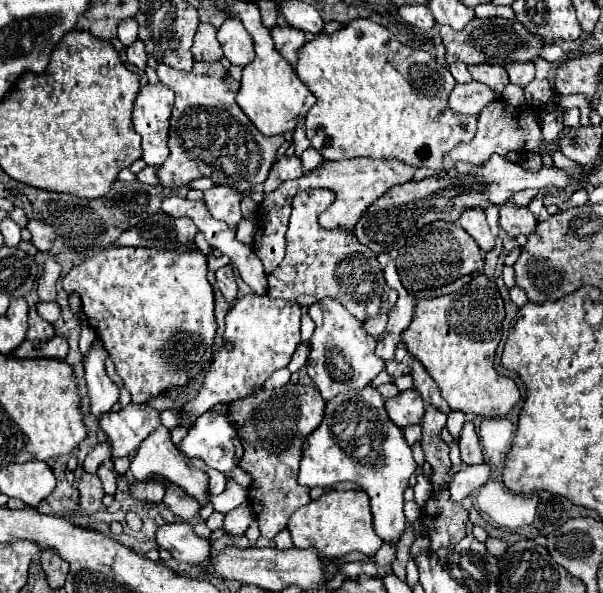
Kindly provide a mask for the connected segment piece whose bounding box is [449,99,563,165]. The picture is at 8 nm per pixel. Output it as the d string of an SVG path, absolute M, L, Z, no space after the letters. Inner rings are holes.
M493 101L491 105L487 105L481 113L479 113L479 125L477 125L477 133L473 137L471 143L461 143L459 147L455 147L449 157L453 161L467 161L473 165L485 165L489 161L489 157L493 153L507 157L507 153L511 151L533 151L539 155L545 153L555 153L561 147L561 139L563 139L563 131L551 141L551 143L543 143L543 135L541 135L541 125L539 119L533 111L531 105L521 105L521 107L511 107L505 101Z

